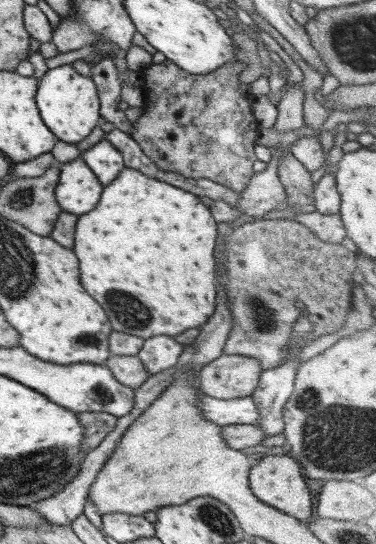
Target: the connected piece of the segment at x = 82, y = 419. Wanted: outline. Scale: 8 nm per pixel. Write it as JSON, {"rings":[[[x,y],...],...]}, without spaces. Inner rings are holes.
{"rings":[[[74,413],[79,421],[79,425],[83,426],[84,435],[80,450],[83,453],[92,450],[99,445],[99,442],[113,429],[116,425],[116,418],[107,413]]]}

